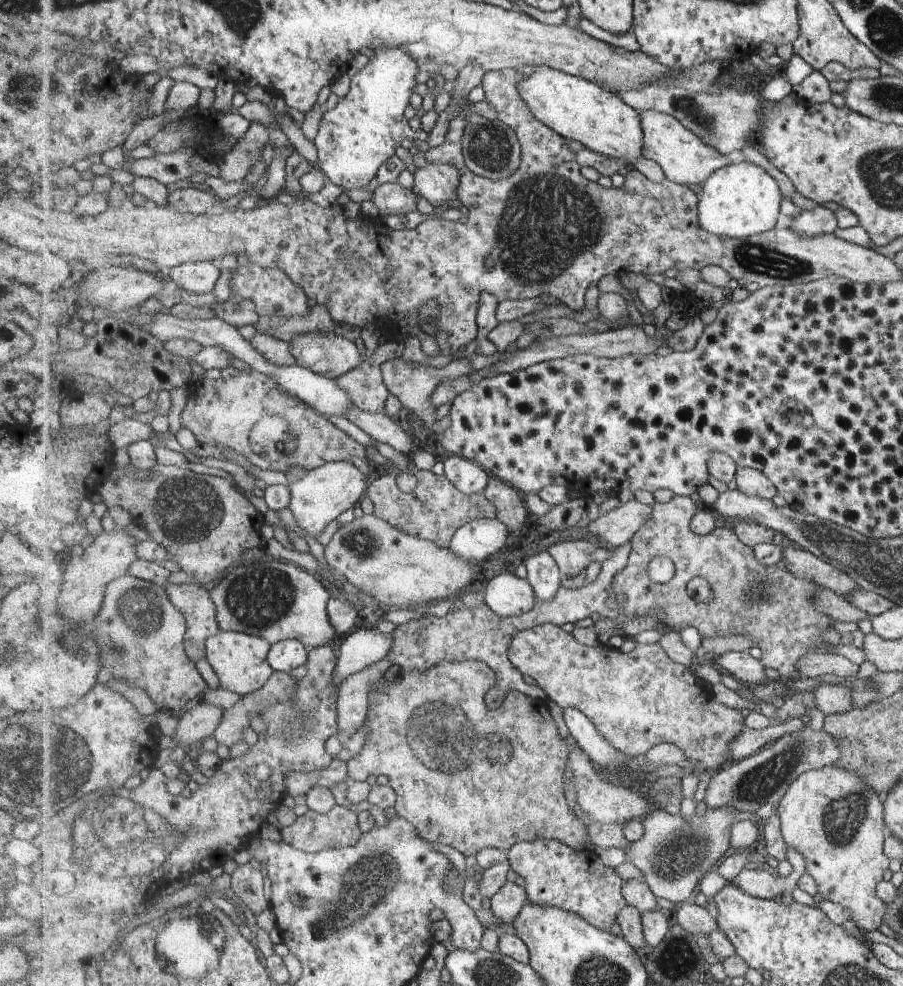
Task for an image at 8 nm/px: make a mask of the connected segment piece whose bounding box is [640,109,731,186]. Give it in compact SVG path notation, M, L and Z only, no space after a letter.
M655 109L640 111L640 115L644 130L644 156L656 160L663 167L666 178L671 182L677 182L678 185L703 185L713 173L731 164L727 155L709 146L701 137L698 137L692 130L689 130L688 127L673 115L662 113Z

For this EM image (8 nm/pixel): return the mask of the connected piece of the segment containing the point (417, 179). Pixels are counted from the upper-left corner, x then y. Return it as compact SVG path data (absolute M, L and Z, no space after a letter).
M426 164L423 168L417 169L410 187L417 196L425 198L432 206L451 202L449 207L457 208L461 203L458 188L462 172L446 164Z

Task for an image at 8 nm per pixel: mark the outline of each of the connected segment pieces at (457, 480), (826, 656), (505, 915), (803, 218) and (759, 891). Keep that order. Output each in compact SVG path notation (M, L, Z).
M454 455L444 463L446 477L468 495L483 493L489 484L491 474L479 463Z
M809 653L798 662L797 668L800 674L806 677L821 676L821 674L846 677L859 672L859 665L835 653Z
M509 880L491 898L491 910L495 916L505 922L513 923L527 902L529 902L529 898L526 886L519 886Z
M817 205L810 211L803 211L792 220L792 230L809 237L833 234L838 226L836 212L822 205Z
M747 866L745 867L731 882L747 894L753 895L755 898L773 899L784 892L791 892L795 890L795 886L799 884L801 874L795 870L791 876L783 877L765 866Z

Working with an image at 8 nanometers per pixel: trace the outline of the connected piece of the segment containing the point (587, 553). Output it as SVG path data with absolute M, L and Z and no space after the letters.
M589 540L561 541L551 543L549 552L560 566L563 576L574 577L585 570L591 562L600 561L605 556L613 556L613 550L600 548Z

